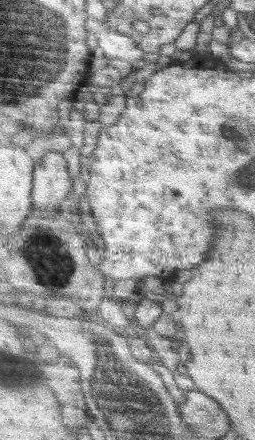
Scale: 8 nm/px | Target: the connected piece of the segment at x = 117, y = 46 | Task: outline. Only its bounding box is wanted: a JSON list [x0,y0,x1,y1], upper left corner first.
[86,18,157,69]

